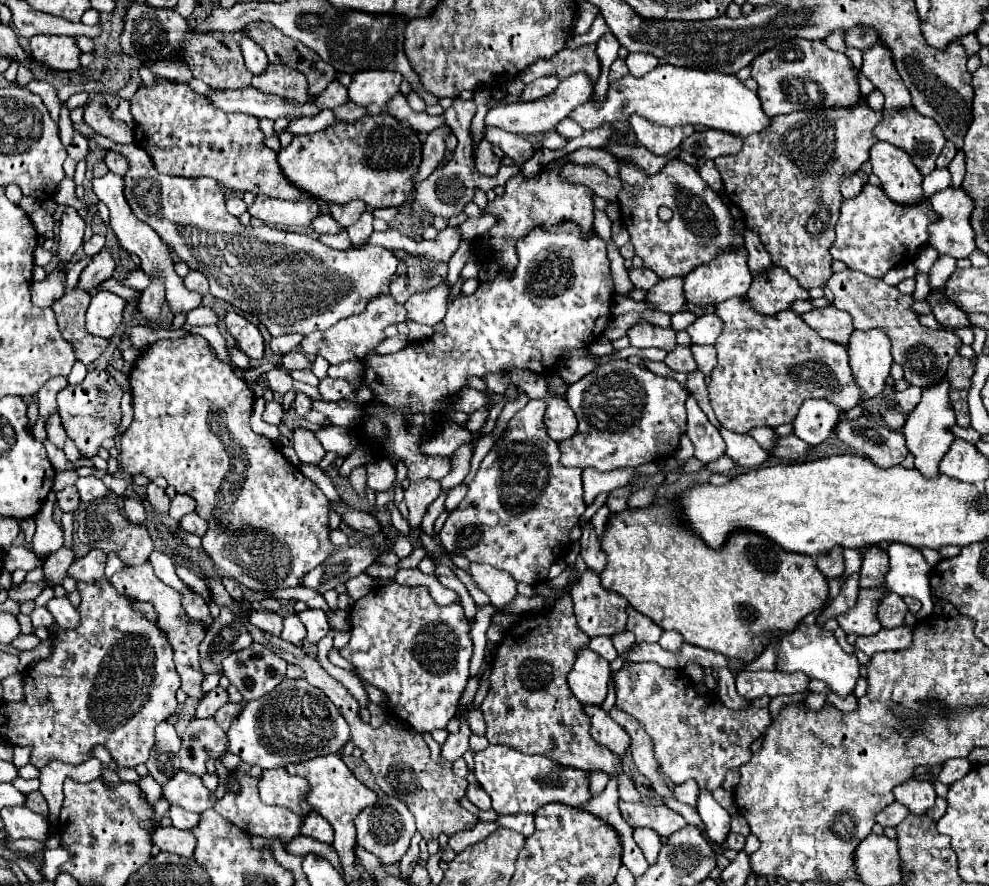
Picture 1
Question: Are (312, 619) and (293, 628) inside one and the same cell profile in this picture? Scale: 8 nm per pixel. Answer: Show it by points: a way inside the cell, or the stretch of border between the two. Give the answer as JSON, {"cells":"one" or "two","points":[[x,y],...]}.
{"cells":"two","points":[[297,614],[298,618],[302,621],[302,624],[304,624],[307,630],[307,636],[305,639],[306,644]]}

